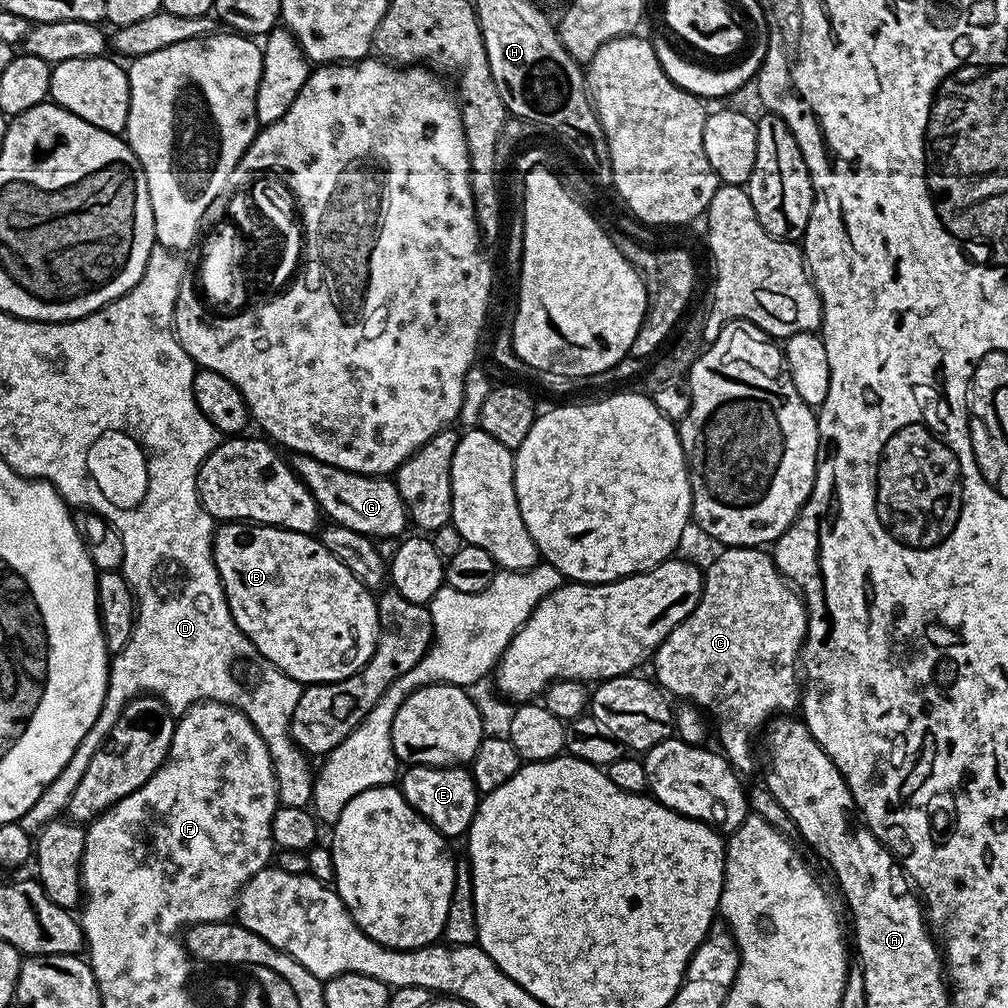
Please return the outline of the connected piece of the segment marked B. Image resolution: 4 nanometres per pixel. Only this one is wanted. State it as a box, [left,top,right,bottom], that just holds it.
[212,522,382,686]

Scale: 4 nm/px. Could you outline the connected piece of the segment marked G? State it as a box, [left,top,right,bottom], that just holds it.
[290,452,409,538]

